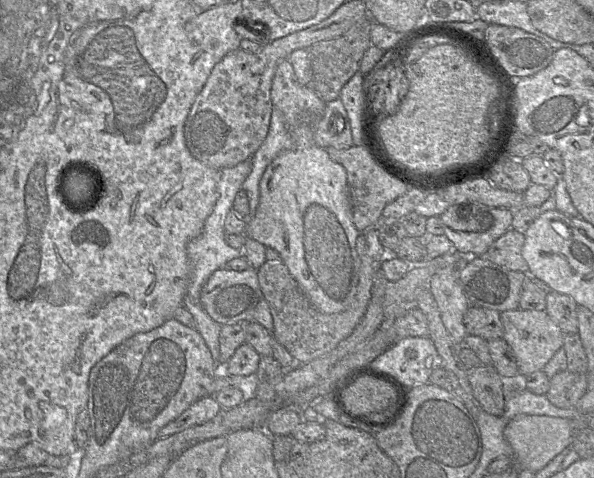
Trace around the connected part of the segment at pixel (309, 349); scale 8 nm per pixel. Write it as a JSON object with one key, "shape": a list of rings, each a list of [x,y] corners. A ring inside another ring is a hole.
{"shape":[[[360,233],[356,249],[361,257],[360,280],[357,292],[349,306],[342,312],[326,314],[317,310],[302,292],[298,283],[281,262],[265,261],[257,270],[263,298],[269,305],[273,319],[272,336],[299,363],[304,364],[332,351],[354,331],[365,314],[375,281],[376,262],[367,255],[365,235]]]}

